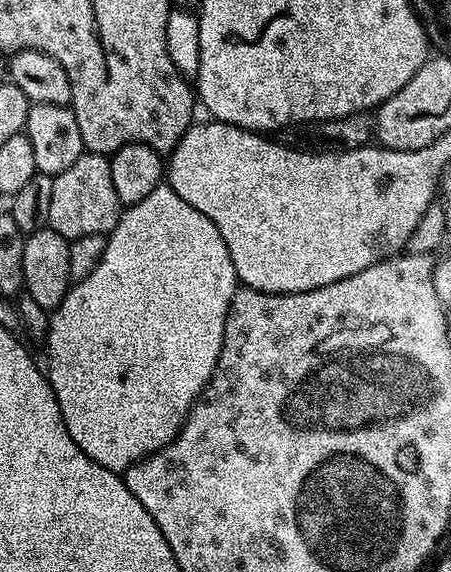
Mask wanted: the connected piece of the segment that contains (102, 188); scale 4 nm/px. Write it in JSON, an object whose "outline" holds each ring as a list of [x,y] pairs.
{"outline":[[[85,152],[82,156],[78,156],[78,160],[74,160],[74,164],[70,164],[70,168],[66,168],[66,172],[55,175],[52,183],[54,193],[50,199],[50,216],[48,217],[48,226],[51,230],[69,240],[95,234],[105,236],[111,234],[116,221],[120,219],[122,203],[118,200],[118,192],[114,192],[114,180],[110,180],[110,161],[105,155]]]}

